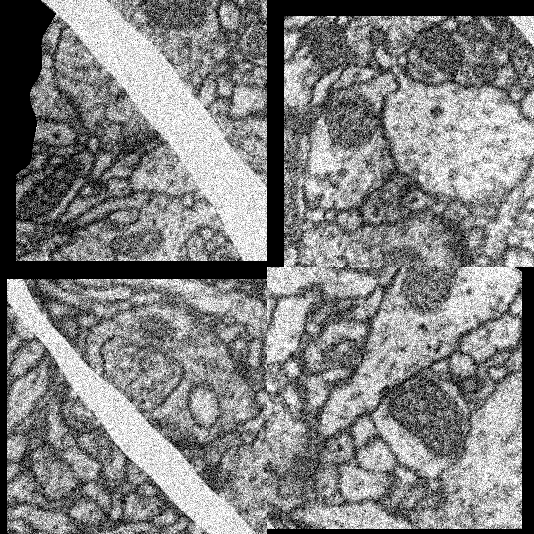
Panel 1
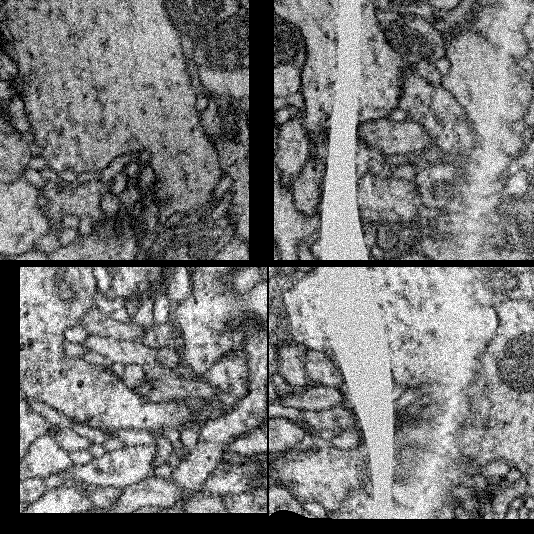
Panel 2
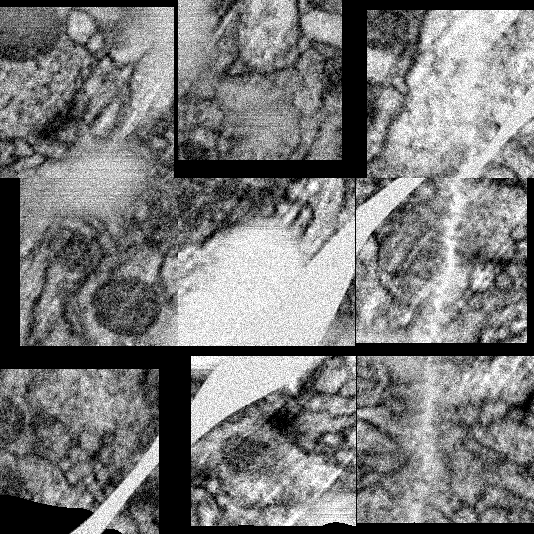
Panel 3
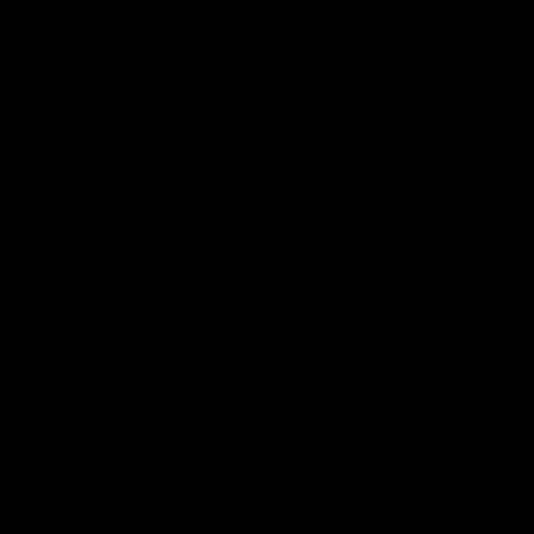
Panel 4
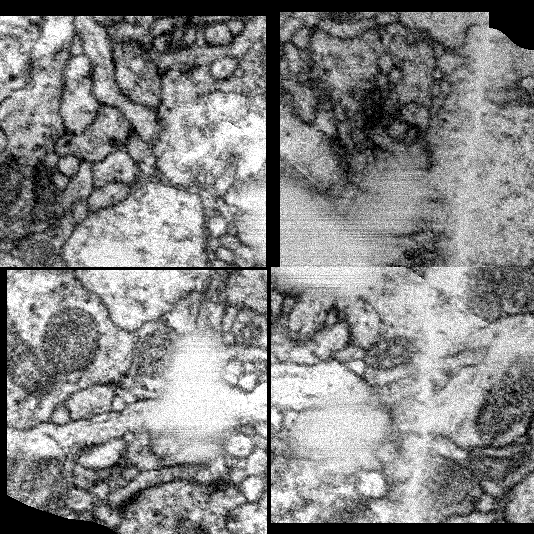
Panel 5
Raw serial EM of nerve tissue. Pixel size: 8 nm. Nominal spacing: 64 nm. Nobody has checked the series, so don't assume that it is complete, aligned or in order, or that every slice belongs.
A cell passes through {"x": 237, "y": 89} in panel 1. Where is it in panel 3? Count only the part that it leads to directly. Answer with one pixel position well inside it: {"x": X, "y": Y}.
{"x": 105, "y": 123}

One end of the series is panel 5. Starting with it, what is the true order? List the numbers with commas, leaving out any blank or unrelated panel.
5, 2, 3, 1

